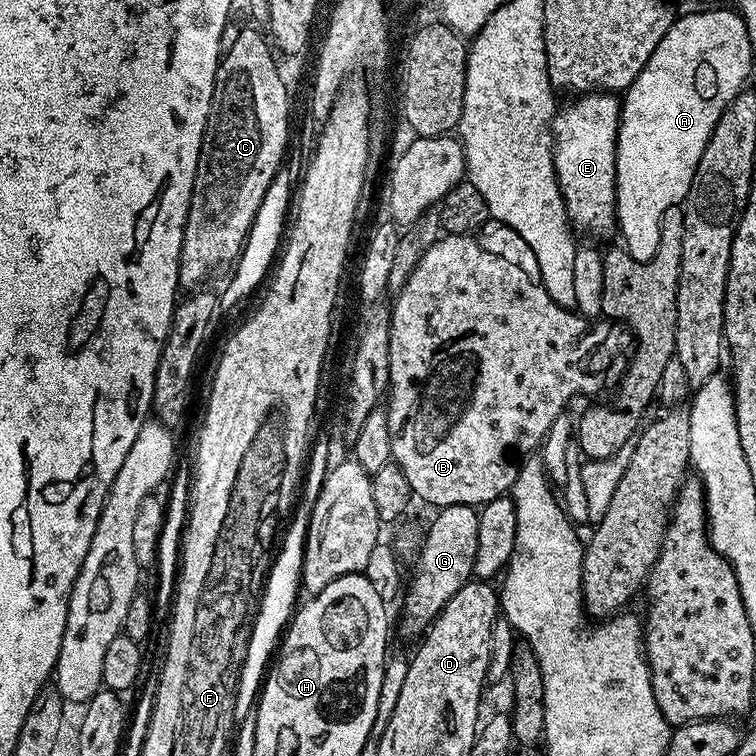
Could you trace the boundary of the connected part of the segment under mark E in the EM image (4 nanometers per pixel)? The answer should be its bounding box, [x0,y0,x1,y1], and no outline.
[552,92,621,232]

